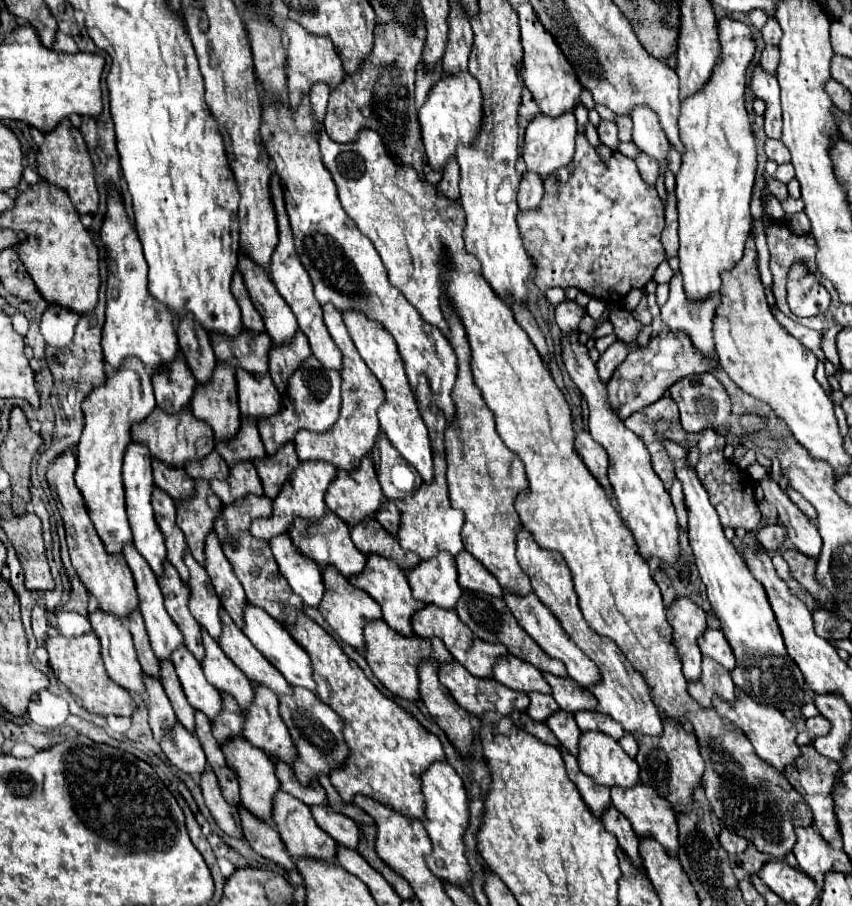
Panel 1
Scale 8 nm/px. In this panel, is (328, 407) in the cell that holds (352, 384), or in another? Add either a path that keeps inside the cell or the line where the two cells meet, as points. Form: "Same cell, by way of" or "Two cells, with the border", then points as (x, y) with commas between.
Two cells, with the border (294, 442), (295, 436), (301, 430), (324, 434), (334, 429), (335, 424), (338, 423), (342, 406), (342, 378), (340, 371)

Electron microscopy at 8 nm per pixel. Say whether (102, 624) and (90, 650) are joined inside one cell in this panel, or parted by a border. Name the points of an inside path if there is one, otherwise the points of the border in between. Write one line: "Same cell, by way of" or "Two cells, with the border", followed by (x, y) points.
Two cells, with the border (93, 631), (96, 637), (99, 637), (101, 643), (101, 654), (107, 674), (113, 682), (128, 690), (137, 700)

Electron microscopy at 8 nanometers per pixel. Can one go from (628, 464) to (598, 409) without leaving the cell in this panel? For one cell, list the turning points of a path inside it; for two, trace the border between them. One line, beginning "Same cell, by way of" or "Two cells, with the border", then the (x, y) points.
Same cell, by way of (615, 436)

